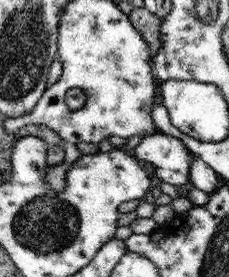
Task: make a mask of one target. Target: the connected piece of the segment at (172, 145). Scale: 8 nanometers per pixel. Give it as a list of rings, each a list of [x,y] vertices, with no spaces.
[[[161,132],[145,136],[132,150],[141,163],[152,163],[155,171],[148,170],[154,180],[180,186],[189,181],[189,167],[193,154],[183,141]]]

